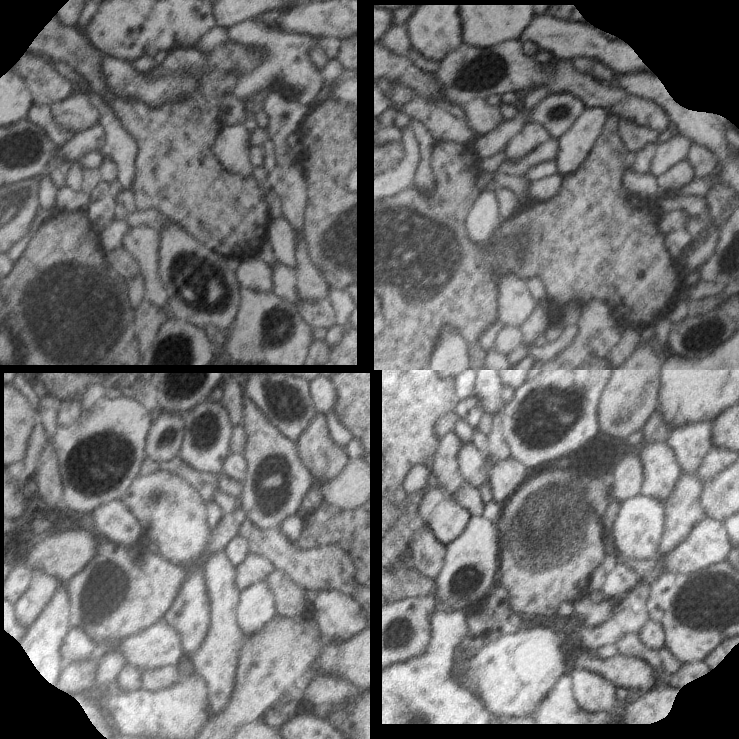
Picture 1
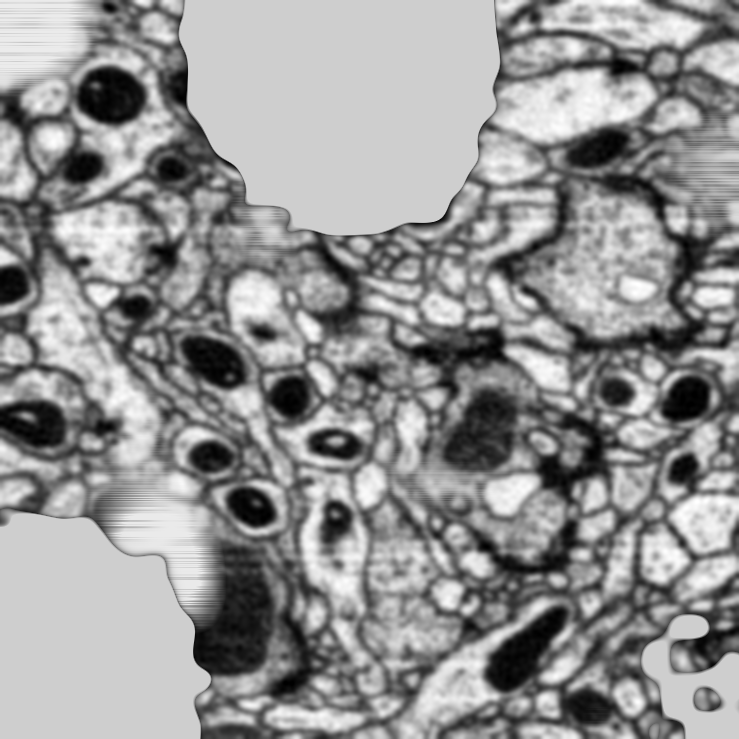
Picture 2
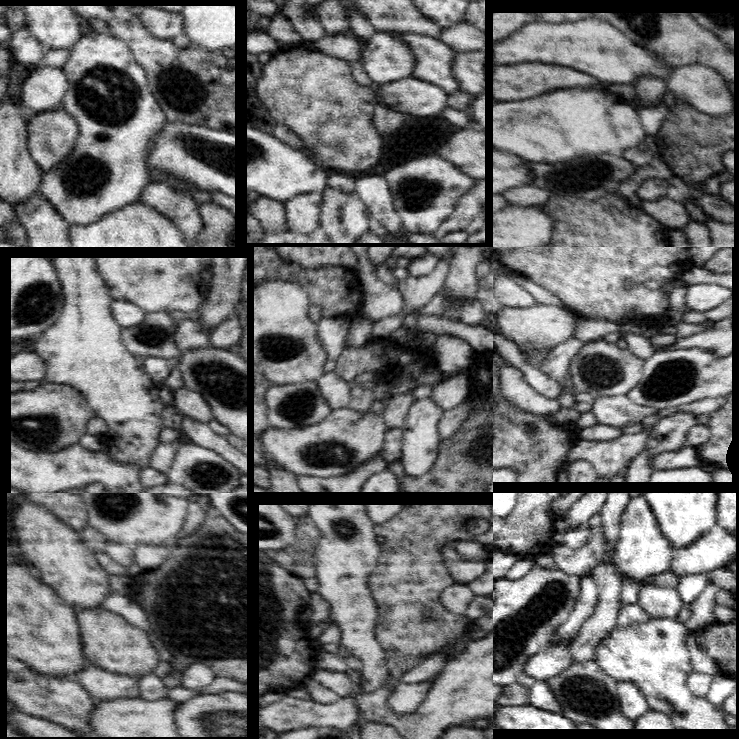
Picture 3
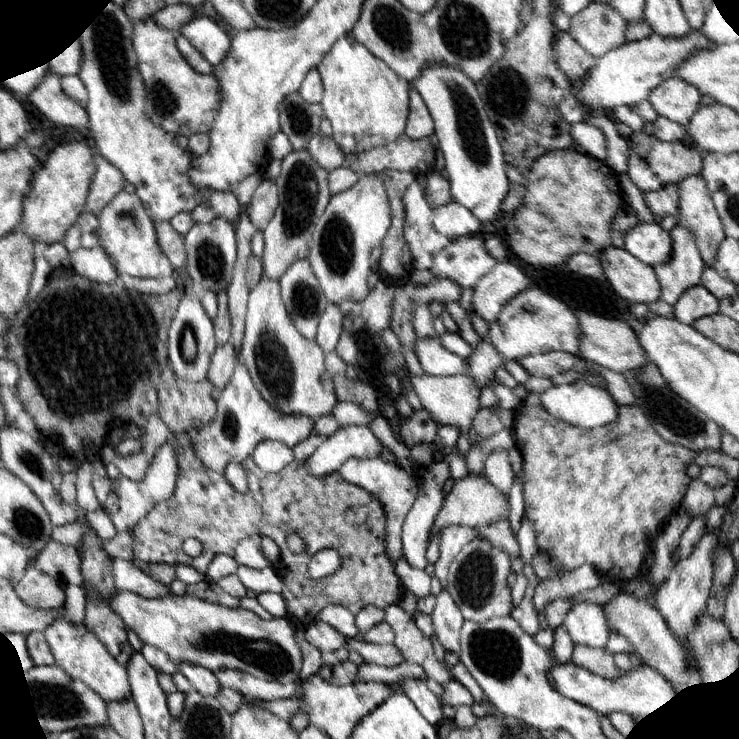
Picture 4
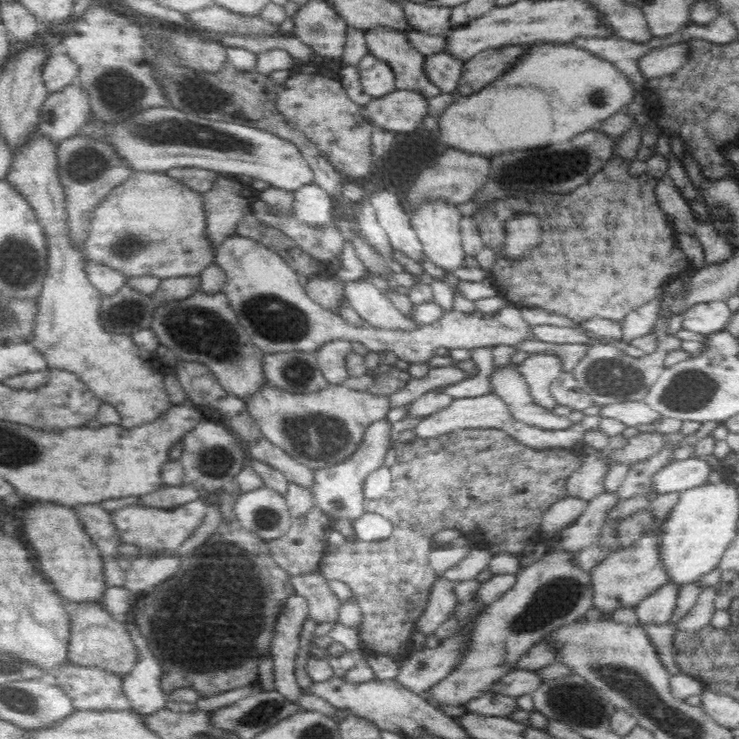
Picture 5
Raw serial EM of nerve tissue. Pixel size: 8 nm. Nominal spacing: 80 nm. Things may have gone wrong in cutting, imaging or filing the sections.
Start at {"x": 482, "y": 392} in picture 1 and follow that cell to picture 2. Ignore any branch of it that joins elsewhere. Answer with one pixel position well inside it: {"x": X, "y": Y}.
{"x": 445, "y": 311}

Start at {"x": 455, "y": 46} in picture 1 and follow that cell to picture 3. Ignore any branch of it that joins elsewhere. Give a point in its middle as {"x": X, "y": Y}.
{"x": 643, "y": 548}

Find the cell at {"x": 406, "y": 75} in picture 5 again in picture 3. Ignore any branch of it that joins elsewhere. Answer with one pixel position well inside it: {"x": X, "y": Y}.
{"x": 434, "y": 60}

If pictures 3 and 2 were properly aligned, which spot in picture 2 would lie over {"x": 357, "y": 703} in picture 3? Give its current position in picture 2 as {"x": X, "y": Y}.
{"x": 347, "y": 703}

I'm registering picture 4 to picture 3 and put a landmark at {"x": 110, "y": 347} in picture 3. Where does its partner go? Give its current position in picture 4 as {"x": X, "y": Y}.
{"x": 274, "y": 97}

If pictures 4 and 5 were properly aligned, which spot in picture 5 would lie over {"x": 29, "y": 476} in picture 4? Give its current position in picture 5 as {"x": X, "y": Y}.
{"x": 278, "y": 718}

